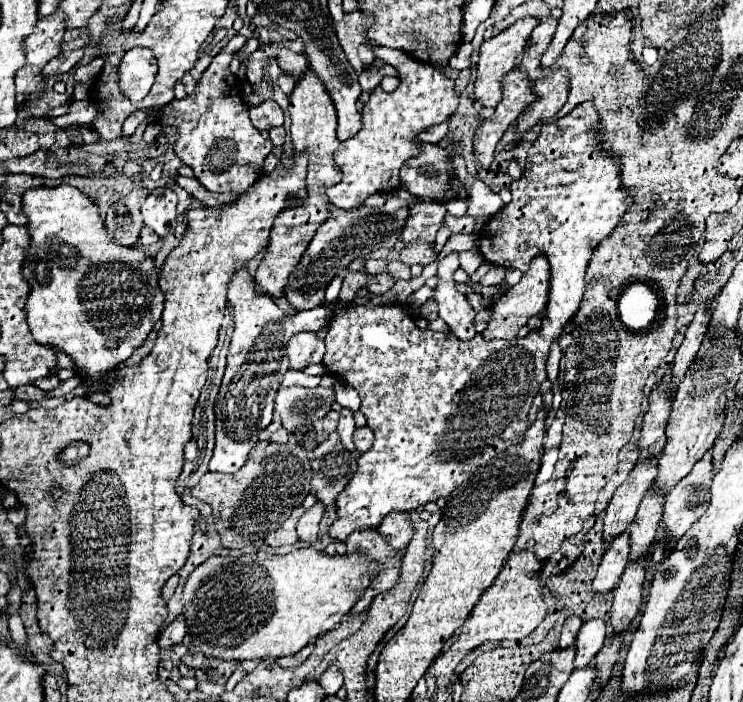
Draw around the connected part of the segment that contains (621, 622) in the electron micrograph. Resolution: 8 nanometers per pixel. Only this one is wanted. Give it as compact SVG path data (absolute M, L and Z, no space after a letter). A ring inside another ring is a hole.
M643 560L629 562L617 588L613 590L615 600L613 600L609 622L617 634L623 632L631 624L631 620L637 616L639 606L643 602L643 582L645 582Z

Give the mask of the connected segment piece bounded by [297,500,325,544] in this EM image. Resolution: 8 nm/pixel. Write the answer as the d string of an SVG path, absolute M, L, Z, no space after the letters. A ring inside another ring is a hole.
M317 500L315 506L311 510L307 510L297 524L297 532L299 532L299 540L313 544L317 540L317 532L319 532L319 522L323 520L325 514L325 506Z

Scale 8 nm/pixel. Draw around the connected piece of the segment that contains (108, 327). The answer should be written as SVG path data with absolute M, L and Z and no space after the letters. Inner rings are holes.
M61 184L57 188L31 188L25 192L23 196L23 212L29 216L29 234L31 234L31 246L29 246L29 252L27 252L27 258L25 258L25 264L23 264L23 276L25 280L29 282L31 286L31 294L29 294L29 300L27 300L27 320L29 320L29 328L31 328L31 334L35 336L35 340L43 346L51 346L51 348L59 348L63 350L75 364L75 374L83 378L83 382L89 386L87 390L87 398L99 406L107 406L111 402L111 398L107 396L107 388L103 384L105 378L111 378L111 380L117 380L117 366L121 362L125 362L127 358L133 356L133 352L147 340L149 332L153 330L155 322L161 318L161 312L163 312L163 304L165 304L165 294L161 292L159 288L159 274L161 270L155 266L155 260L145 254L145 250L137 248L137 246L121 246L113 240L113 236L107 232L105 224L103 224L103 218L101 218L101 212L99 212L99 206L87 196L83 194L81 190L73 188L73 186L67 186L67 184ZM91 272L91 284L87 284L87 310L85 310L85 298L83 298L83 282L85 282L85 276L89 276Z

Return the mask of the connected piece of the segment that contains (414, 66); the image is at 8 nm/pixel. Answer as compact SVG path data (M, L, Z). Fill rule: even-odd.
M367 38L376 58L394 66L399 76L399 86L393 92L381 92L379 88L371 90L371 98L363 108L363 128L351 140L339 144L335 150L335 164L341 168L343 178L339 184L327 190L331 204L351 210L361 206L375 192L393 192L399 188L399 170L401 166L419 156L421 140L417 136L429 126L449 120L459 104L459 94L453 90L455 82L447 80L431 64L421 62L401 50L383 46L374 47Z

